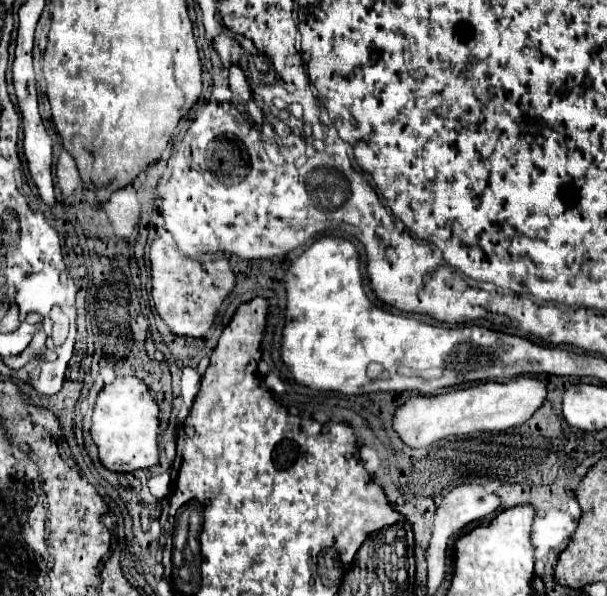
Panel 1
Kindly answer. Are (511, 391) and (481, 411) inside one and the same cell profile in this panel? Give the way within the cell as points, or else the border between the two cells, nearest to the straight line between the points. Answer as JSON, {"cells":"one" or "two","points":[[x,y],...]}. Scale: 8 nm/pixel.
{"cells":"one","points":[[491,398]]}

